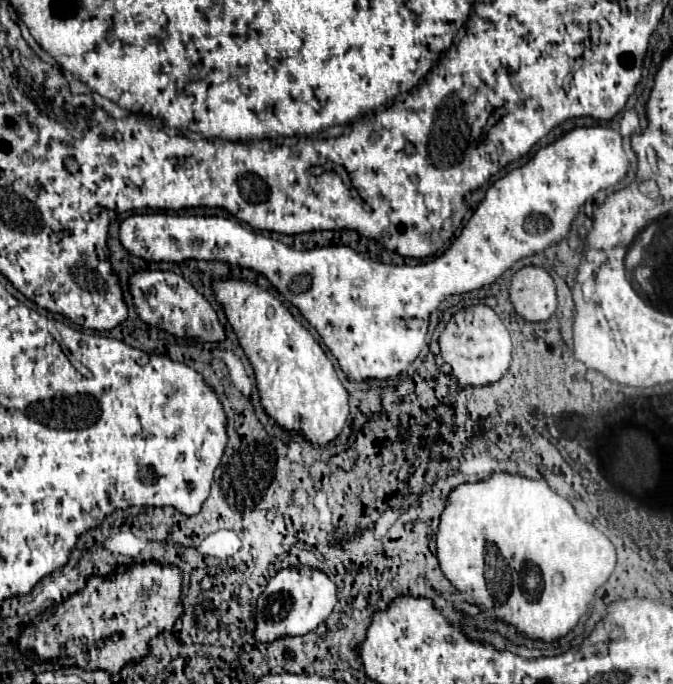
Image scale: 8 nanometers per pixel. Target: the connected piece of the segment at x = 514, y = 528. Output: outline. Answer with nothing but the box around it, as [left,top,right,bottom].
[436,473,616,643]

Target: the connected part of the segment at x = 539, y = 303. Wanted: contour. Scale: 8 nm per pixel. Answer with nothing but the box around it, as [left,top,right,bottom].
[510,267,558,323]

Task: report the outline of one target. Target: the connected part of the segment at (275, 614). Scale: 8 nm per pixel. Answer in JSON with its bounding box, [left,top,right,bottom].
[254,565,336,643]

